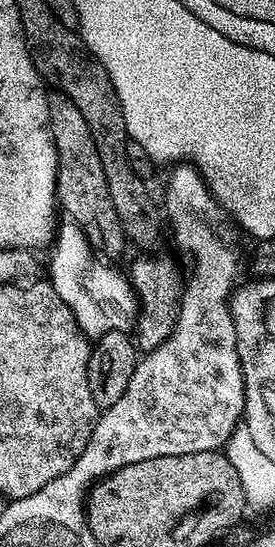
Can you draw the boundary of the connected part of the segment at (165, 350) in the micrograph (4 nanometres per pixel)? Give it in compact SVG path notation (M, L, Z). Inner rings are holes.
M176 164L171 167L172 175L168 178L168 183L164 186L164 202L162 210L166 215L166 222L172 225L172 238L180 248L179 257L182 259L183 269L186 271L186 281L184 283L184 297L180 300L180 311L174 332L158 348L147 351L137 361L134 368L134 376L130 376L130 384L126 384L126 392L122 392L121 398L107 407L97 417L96 426L92 430L90 440L82 452L84 462L92 462L92 470L107 470L110 474L113 470L122 468L126 464L138 464L142 460L154 460L158 456L182 456L190 452L202 452L203 450L220 450L228 441L228 438L241 425L244 416L244 370L240 366L240 353L236 351L236 329L232 319L232 307L230 299L234 289L236 278L236 250L224 239L224 234L220 231L220 221L226 218L225 211L222 209L216 197L208 191L208 185L204 178L196 171L196 167L191 164Z

